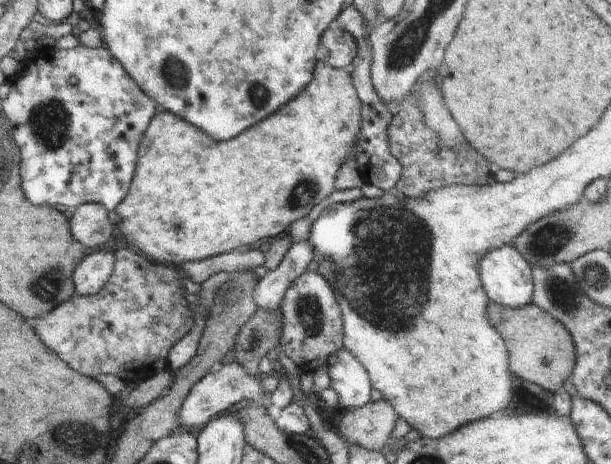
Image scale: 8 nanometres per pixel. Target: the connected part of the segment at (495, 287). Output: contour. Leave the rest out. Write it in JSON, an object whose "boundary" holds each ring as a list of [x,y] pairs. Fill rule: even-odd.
{"boundary":[[[512,244],[488,251],[478,265],[480,280],[490,302],[506,309],[520,309],[532,303],[533,280],[531,266]]]}

